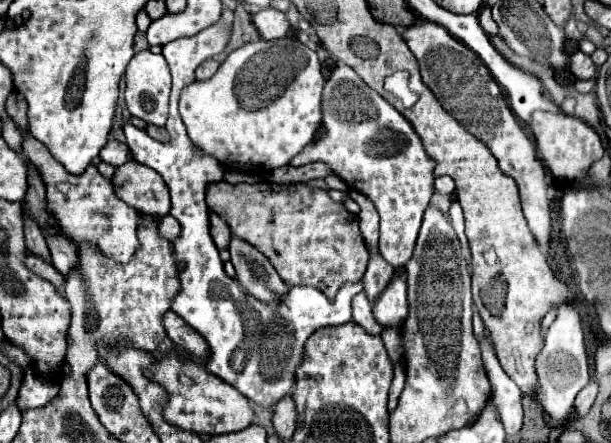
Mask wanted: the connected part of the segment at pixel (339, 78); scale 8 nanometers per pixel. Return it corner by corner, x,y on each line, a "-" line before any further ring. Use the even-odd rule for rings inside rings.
339,64
323,88
323,130
293,160
293,166
325,162
351,188
367,196
379,212
379,252
395,268
409,262
423,212
433,196
435,160
423,148
411,122
369,88
345,64

